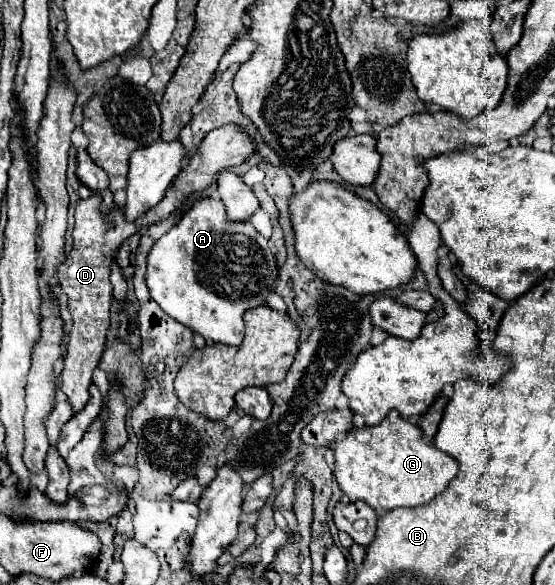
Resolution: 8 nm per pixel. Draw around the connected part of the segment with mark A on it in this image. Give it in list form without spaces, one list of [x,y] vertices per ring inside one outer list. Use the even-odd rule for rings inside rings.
[[[232,171],[218,175],[220,199],[198,199],[148,253],[146,285],[150,297],[172,319],[200,333],[206,341],[240,345],[244,311],[264,305],[276,281],[276,257],[248,219],[258,211],[254,191]],[[226,205],[226,211],[224,211]],[[230,219],[234,221],[230,221]]]

